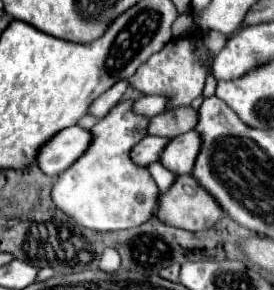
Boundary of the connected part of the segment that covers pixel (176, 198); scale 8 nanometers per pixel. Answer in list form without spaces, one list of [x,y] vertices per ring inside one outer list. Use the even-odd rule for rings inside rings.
[[[192,175],[176,177],[172,187],[160,193],[158,199],[156,217],[186,231],[210,229],[224,215],[220,205],[216,205]]]

